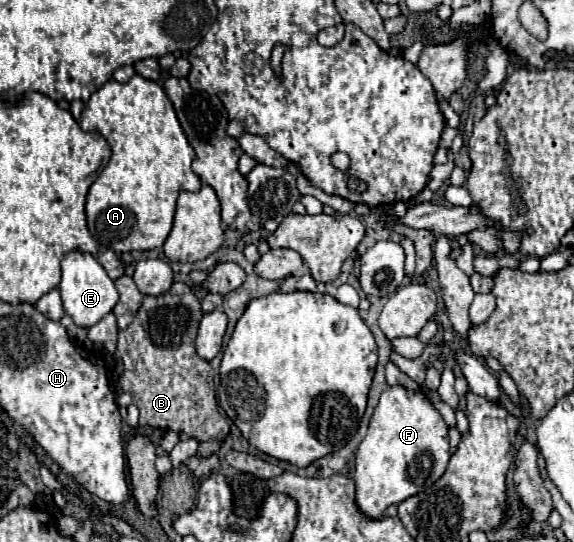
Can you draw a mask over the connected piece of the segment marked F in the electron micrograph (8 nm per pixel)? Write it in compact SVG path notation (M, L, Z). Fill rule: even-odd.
M405 387L383 391L369 423L369 431L357 449L355 465L355 503L359 511L373 519L381 517L391 505L431 487L449 463L449 437L441 413L423 397L423 393Z

